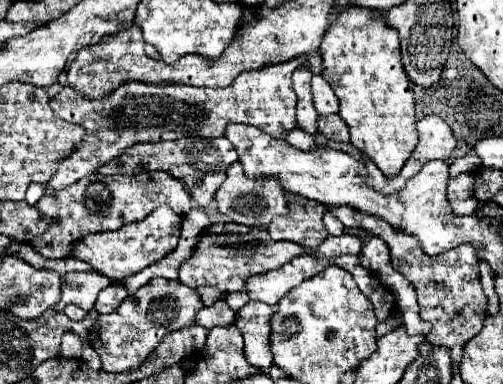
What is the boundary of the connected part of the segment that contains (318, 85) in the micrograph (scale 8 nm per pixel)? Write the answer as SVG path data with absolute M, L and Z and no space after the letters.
M321 74L313 76L313 102L319 114L337 114L339 112L339 100L335 98L331 86L323 80Z

